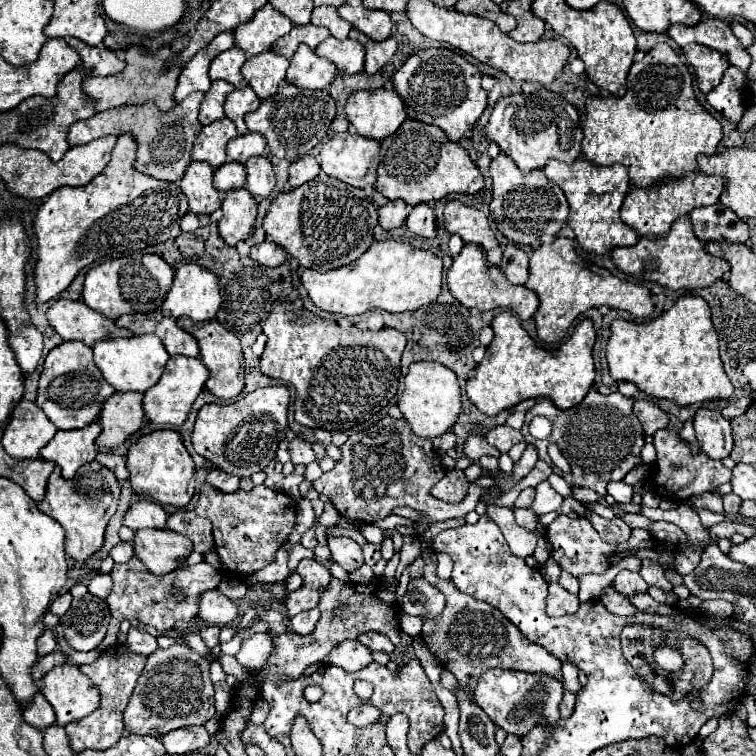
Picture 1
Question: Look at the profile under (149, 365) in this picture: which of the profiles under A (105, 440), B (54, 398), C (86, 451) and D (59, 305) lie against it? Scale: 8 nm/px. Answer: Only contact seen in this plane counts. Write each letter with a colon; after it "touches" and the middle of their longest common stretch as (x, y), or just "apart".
A: touches (129, 391)
B: touches (100, 372)
C: apart
D: touches (105, 338)

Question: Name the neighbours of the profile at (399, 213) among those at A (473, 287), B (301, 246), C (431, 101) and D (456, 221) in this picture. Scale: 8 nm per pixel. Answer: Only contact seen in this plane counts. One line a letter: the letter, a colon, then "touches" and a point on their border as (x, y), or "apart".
A: apart
B: touches (377, 215)
C: apart
D: apart

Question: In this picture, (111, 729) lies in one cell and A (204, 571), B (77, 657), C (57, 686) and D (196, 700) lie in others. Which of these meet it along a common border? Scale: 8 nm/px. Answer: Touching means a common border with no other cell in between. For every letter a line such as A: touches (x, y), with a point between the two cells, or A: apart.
A: touches (109, 647)
B: touches (91, 662)
C: touches (97, 690)
D: touches (131, 695)

